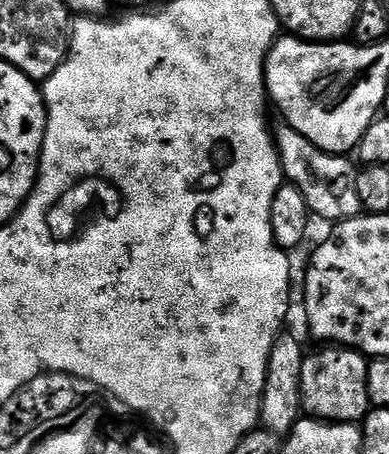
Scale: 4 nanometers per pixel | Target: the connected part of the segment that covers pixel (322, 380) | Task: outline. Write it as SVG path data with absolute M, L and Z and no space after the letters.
M324 345L313 353L305 354L302 365L302 407L313 419L323 419L329 423L359 424L367 417L372 402L368 392L369 360L351 347Z

